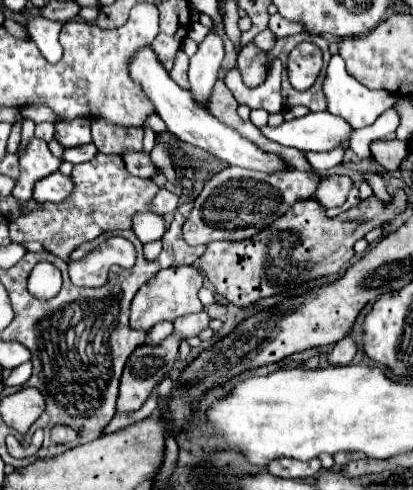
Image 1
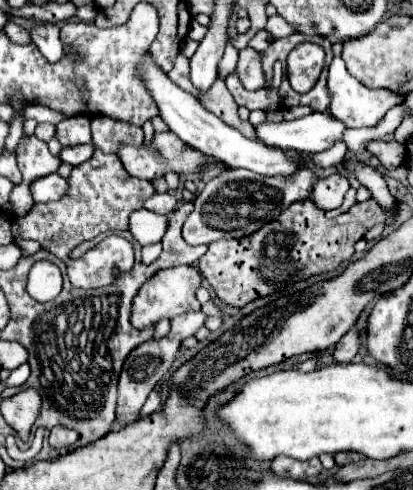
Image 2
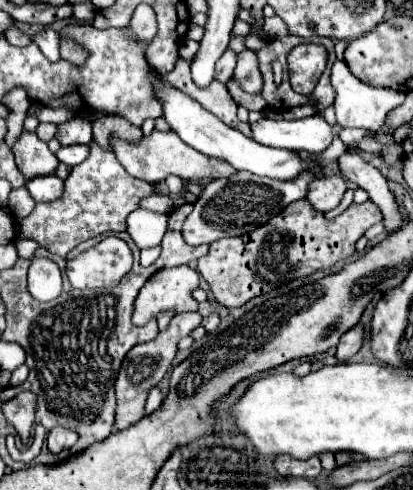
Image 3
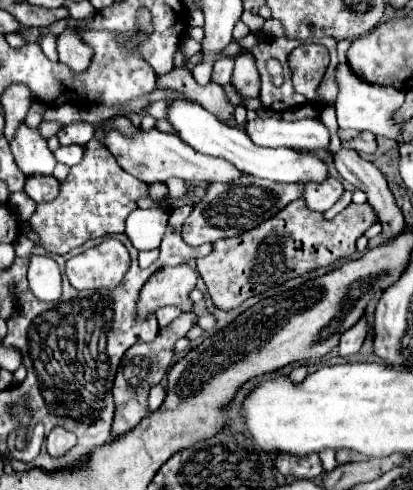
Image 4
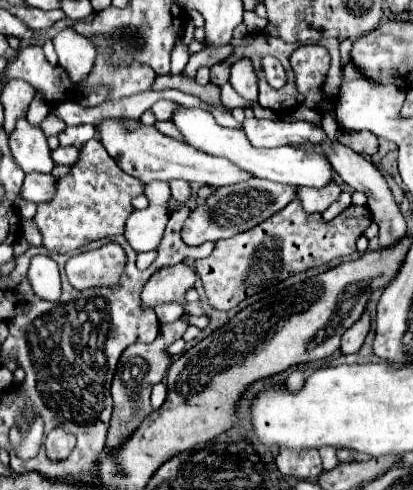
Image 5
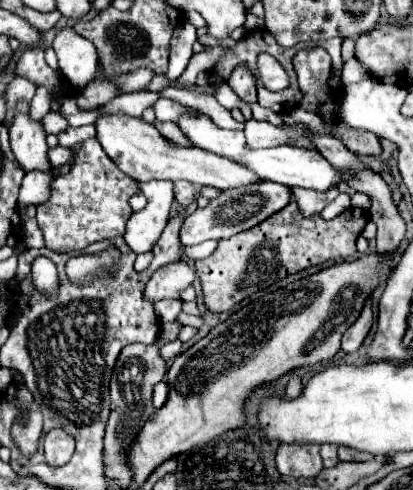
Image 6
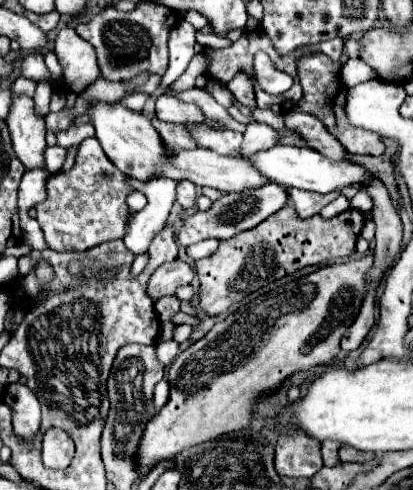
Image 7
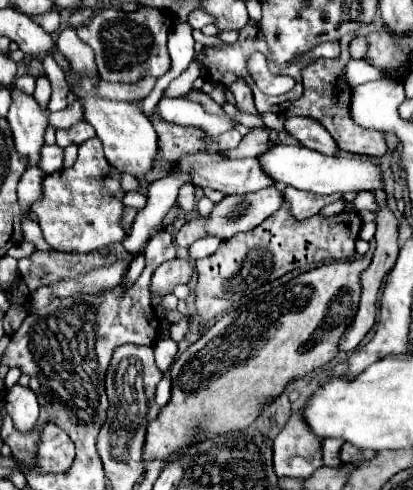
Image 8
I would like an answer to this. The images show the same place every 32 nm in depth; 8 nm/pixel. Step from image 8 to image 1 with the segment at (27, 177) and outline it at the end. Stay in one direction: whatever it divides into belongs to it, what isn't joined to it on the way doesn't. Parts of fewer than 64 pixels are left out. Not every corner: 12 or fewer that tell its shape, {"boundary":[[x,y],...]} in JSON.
{"boundary":[[54,172],[36,182],[34,196],[42,202],[66,200],[72,176]]}

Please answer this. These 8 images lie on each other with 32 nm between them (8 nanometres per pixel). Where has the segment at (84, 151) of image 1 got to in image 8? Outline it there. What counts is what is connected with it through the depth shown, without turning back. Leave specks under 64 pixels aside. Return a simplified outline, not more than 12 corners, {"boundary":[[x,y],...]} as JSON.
{"boundary":[[44,146],[40,168],[52,174],[62,168],[64,148]]}

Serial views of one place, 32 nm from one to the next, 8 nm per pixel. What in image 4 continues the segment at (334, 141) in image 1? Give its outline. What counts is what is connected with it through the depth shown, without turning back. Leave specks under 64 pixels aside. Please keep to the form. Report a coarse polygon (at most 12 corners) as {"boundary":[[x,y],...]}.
{"boundary":[[320,118],[246,122],[254,144],[316,152],[330,132]]}

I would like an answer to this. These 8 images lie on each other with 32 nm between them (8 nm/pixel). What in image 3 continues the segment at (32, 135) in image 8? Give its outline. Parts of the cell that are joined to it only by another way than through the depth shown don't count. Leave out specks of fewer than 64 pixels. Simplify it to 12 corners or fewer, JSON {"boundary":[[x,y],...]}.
{"boundary":[[24,130],[12,152],[26,182],[60,164],[34,132]]}

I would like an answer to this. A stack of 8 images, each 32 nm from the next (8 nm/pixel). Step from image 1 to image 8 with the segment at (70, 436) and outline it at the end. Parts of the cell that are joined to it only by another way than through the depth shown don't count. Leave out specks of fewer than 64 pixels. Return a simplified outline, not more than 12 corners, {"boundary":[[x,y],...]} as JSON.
{"boundary":[[54,424],[40,432],[38,464],[64,472],[74,460],[70,436]]}

